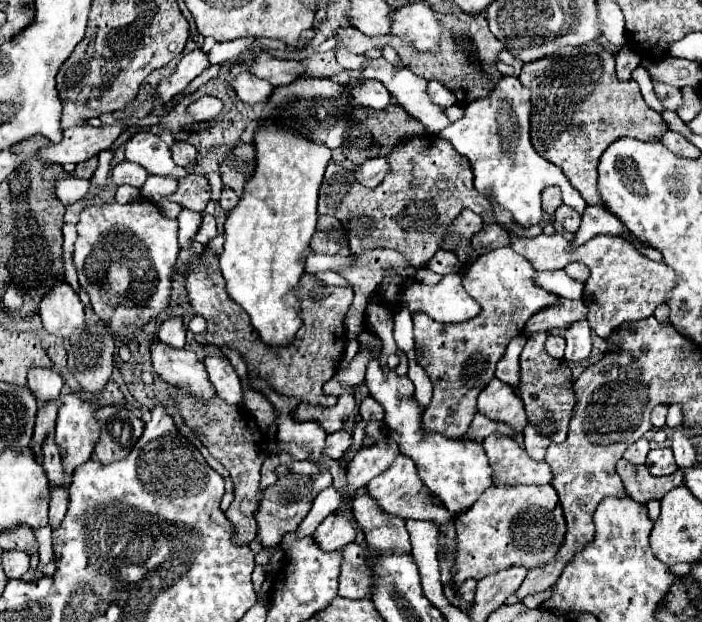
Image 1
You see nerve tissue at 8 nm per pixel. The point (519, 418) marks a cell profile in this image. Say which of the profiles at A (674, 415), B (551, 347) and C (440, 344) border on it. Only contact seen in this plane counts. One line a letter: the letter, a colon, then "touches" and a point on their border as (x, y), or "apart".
A: apart
B: apart
C: touches (480, 392)

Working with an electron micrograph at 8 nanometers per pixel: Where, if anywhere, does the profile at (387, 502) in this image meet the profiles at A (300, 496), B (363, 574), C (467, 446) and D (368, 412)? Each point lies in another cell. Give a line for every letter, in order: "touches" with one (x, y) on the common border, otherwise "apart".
A: apart
B: apart
C: touches (425, 485)
D: apart

